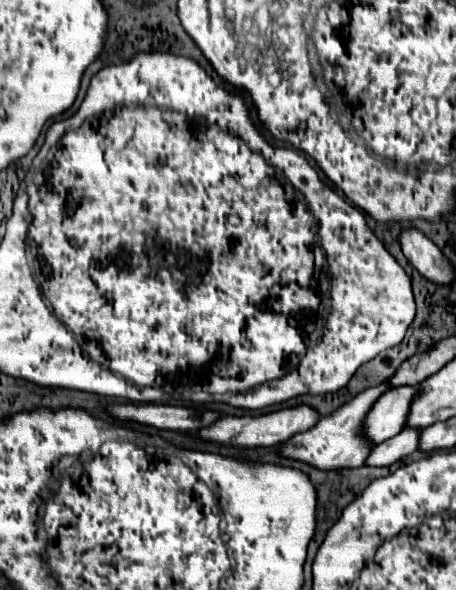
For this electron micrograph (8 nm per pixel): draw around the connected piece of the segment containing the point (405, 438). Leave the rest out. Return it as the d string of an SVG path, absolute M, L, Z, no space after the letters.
M404 428L398 436L374 446L370 450L370 458L366 458L366 466L372 466L372 468L392 466L394 462L412 454L418 446L418 434L420 434L420 430Z

